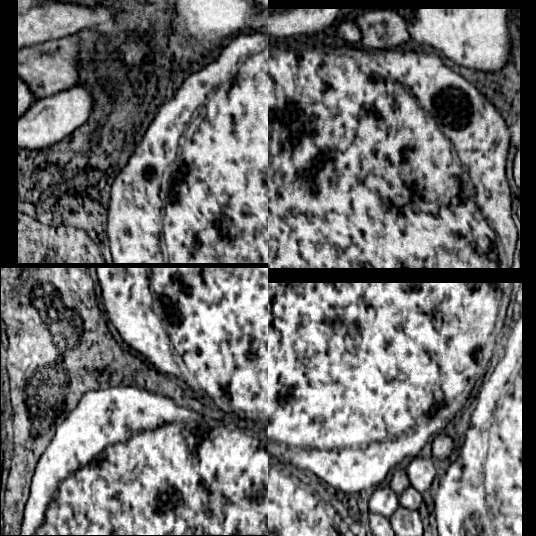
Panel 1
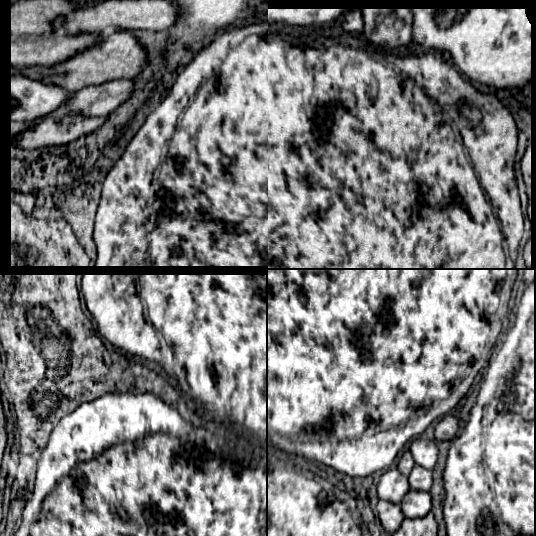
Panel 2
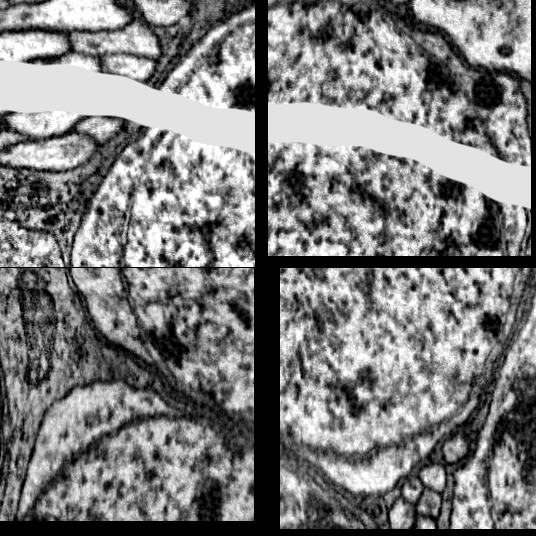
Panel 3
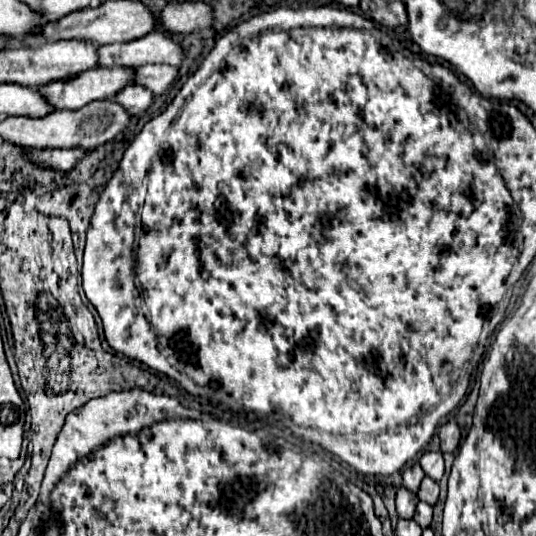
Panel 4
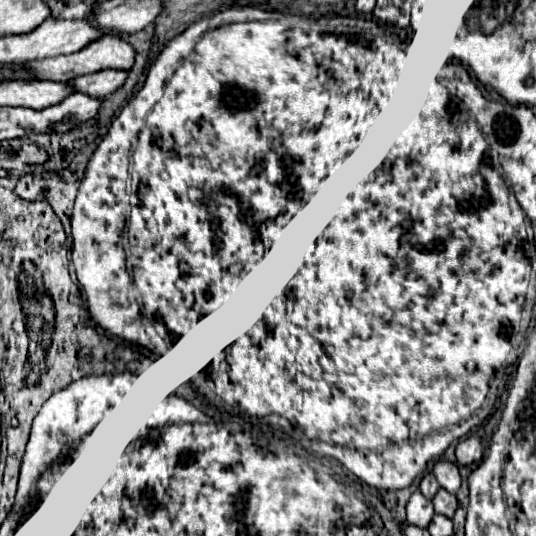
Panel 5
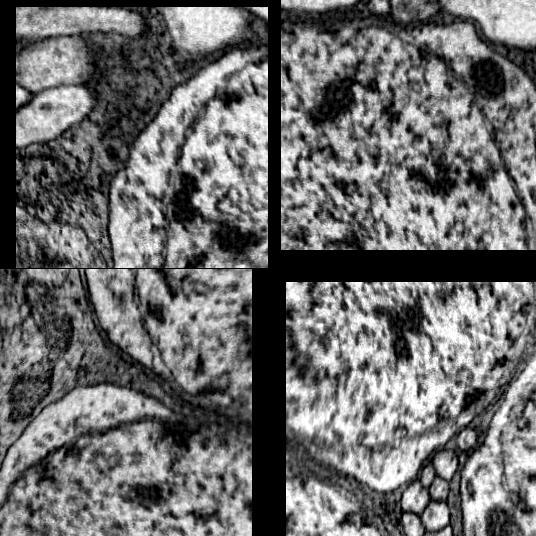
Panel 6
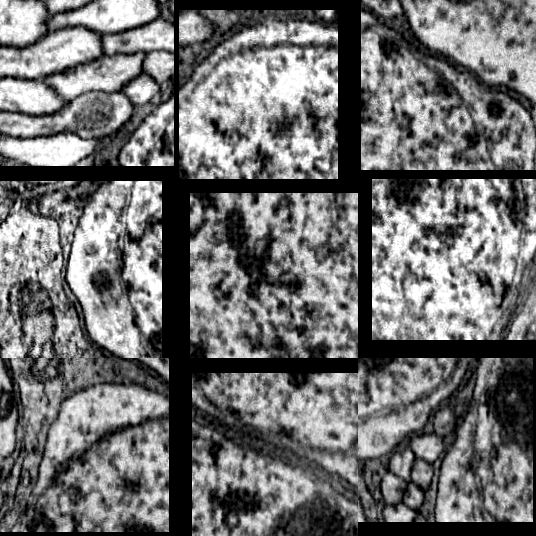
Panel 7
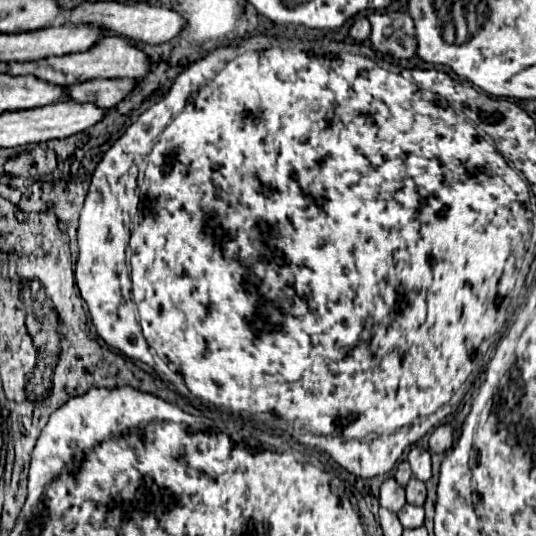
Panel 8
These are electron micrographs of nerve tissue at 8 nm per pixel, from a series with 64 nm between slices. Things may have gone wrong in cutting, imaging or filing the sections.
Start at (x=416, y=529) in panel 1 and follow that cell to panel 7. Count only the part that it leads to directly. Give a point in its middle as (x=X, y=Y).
(x=413, y=498)

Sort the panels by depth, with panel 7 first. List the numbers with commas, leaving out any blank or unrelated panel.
7, 4, 3, 5, 8, 2, 6, 1

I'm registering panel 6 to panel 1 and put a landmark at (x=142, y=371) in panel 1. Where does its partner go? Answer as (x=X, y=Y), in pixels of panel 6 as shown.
(x=126, y=370)

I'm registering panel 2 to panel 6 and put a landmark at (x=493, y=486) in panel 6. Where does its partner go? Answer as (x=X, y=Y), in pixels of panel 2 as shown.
(x=480, y=476)

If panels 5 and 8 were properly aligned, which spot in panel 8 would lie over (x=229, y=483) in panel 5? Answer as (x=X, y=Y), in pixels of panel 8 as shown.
(x=228, y=480)

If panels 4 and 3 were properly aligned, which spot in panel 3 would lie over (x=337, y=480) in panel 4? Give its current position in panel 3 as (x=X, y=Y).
(x=324, y=502)

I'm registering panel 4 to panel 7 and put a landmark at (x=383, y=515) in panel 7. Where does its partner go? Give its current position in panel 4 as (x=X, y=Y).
(x=398, y=531)

